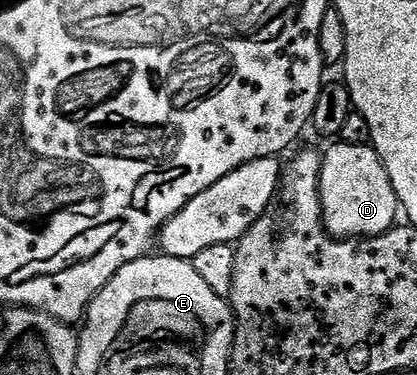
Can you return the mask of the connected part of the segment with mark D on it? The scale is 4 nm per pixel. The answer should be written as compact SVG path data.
M340 141L330 143L333 144L329 148L324 148L317 180L317 191L321 195L321 217L325 221L326 231L335 239L370 239L384 231L392 231L399 219L399 204L391 177L381 158L369 145L347 145Z

